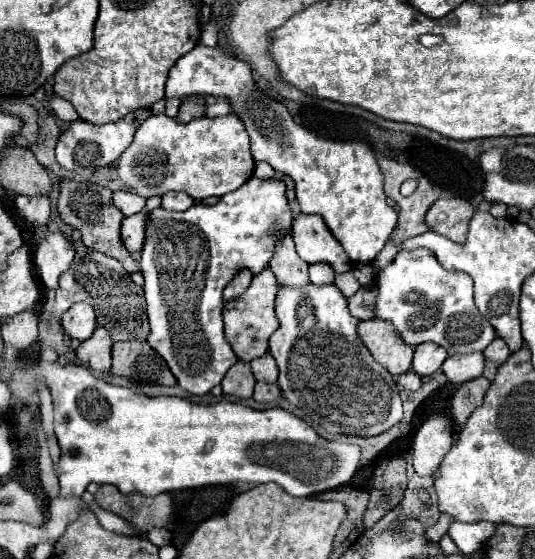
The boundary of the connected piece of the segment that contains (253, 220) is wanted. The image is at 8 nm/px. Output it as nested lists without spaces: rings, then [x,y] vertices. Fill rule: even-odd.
[[[253,176],[247,180],[247,184],[243,184],[243,188],[229,192],[213,206],[195,204],[185,212],[167,212],[165,208],[157,208],[149,214],[151,228],[147,228],[147,244],[143,246],[141,254],[147,314],[151,324],[147,342],[167,360],[179,386],[201,396],[211,392],[213,386],[221,384],[227,370],[237,362],[237,356],[223,334],[223,288],[241,270],[249,270],[255,276],[267,268],[275,252],[275,244],[283,236],[291,234],[293,212],[285,198],[285,182]]]

